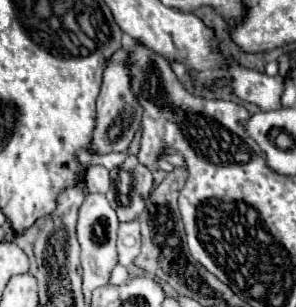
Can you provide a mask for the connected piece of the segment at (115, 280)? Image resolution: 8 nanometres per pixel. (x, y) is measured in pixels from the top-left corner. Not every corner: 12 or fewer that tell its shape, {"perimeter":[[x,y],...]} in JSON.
{"perimeter":[[116,265],[112,285],[124,285],[130,279],[128,269]]}

